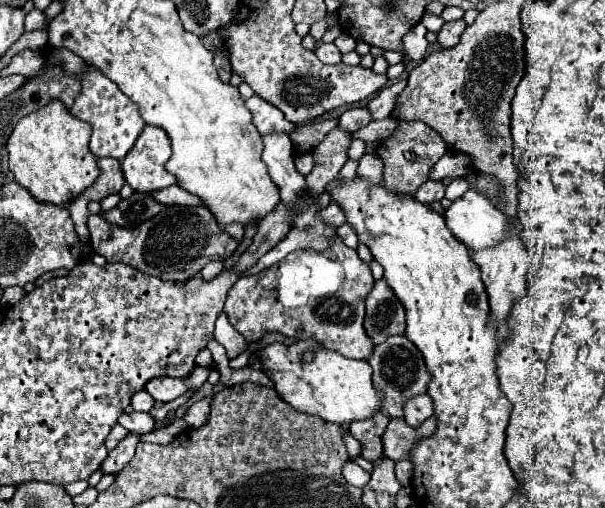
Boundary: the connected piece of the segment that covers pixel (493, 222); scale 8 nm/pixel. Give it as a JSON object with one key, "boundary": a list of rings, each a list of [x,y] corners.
{"boundary":[[[472,188],[446,210],[446,226],[470,250],[498,244],[508,230],[506,216]]]}

